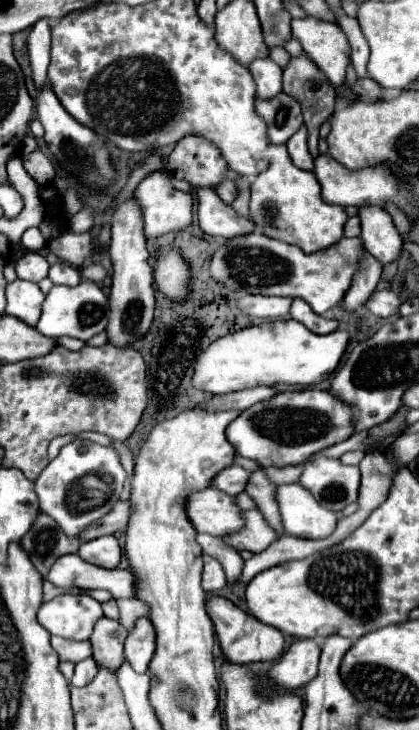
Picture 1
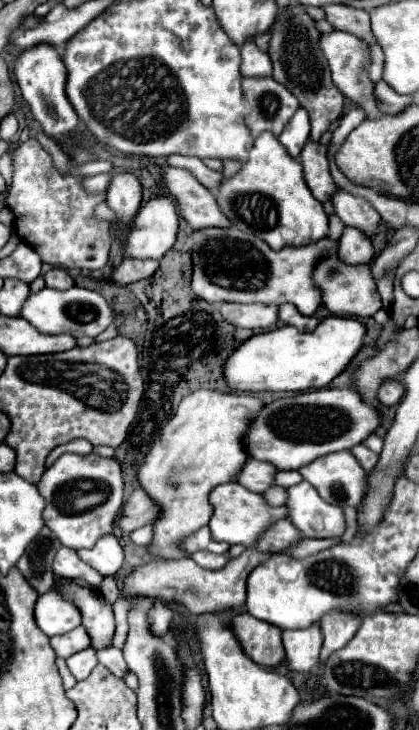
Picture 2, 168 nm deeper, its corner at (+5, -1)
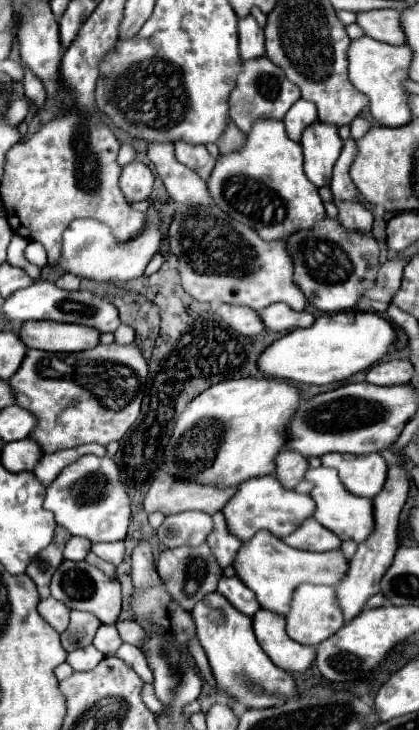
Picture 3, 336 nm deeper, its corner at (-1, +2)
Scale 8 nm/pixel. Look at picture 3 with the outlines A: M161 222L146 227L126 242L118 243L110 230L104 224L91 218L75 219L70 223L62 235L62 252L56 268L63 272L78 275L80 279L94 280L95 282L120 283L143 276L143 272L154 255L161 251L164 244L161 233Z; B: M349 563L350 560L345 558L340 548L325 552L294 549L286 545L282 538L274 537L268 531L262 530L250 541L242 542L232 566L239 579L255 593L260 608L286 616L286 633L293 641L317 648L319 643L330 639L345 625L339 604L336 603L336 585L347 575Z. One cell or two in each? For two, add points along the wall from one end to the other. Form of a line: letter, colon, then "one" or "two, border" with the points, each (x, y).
A: one
B: two, border (335, 586), (303, 583), (292, 595), (289, 613), (285, 615)

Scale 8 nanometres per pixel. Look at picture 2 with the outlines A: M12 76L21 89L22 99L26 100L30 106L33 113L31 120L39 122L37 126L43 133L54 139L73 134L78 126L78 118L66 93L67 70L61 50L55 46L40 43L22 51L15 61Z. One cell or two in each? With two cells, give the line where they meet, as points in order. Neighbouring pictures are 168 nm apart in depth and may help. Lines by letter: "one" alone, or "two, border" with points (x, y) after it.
A: one

